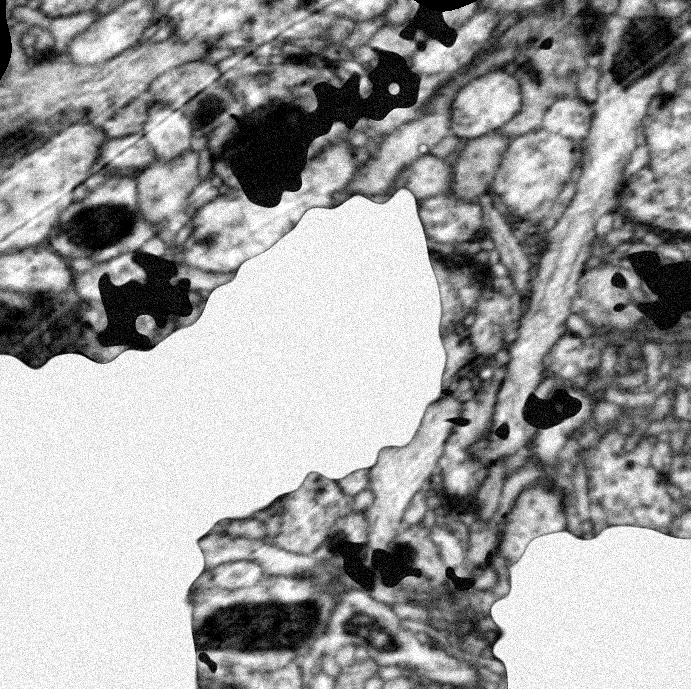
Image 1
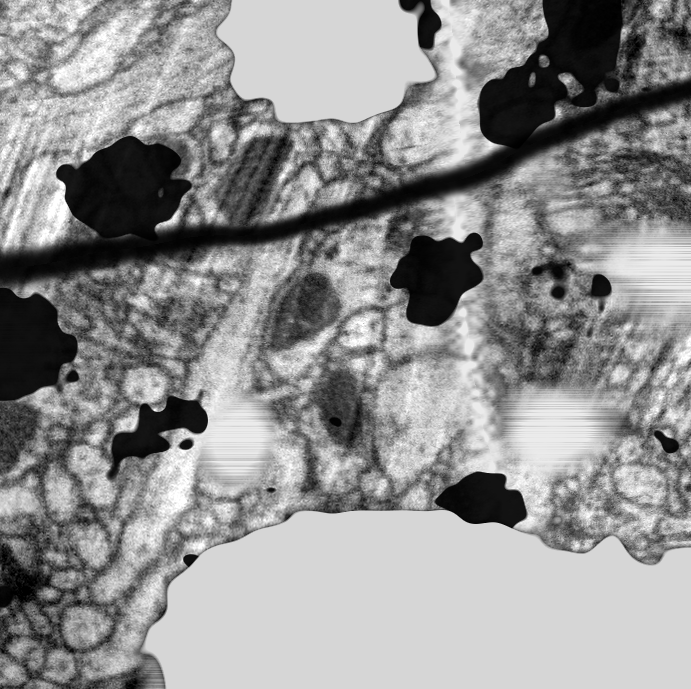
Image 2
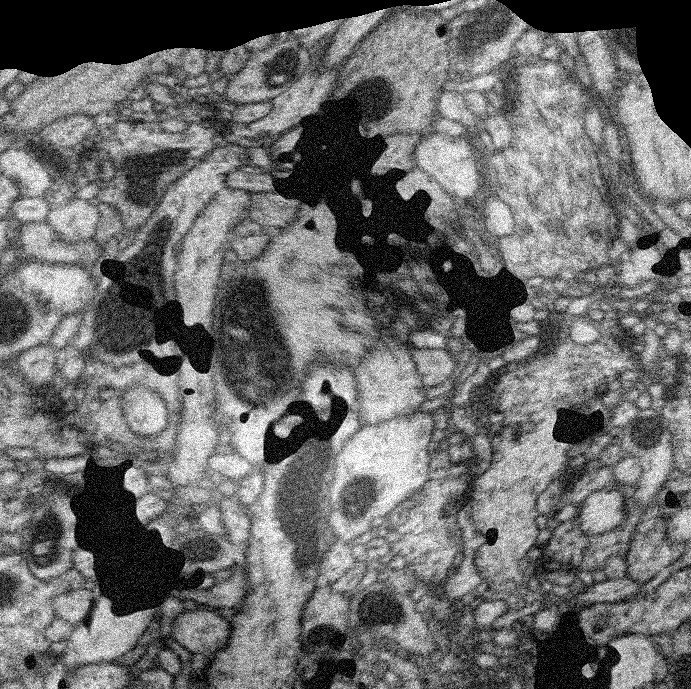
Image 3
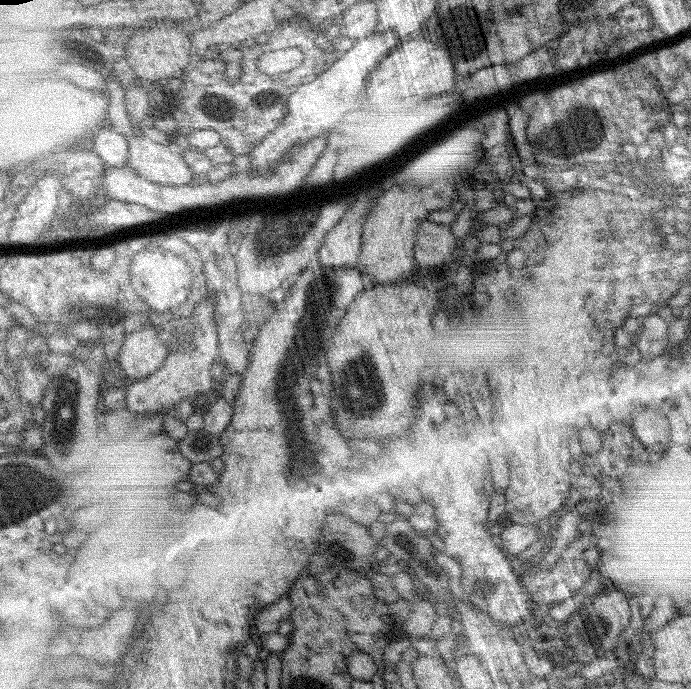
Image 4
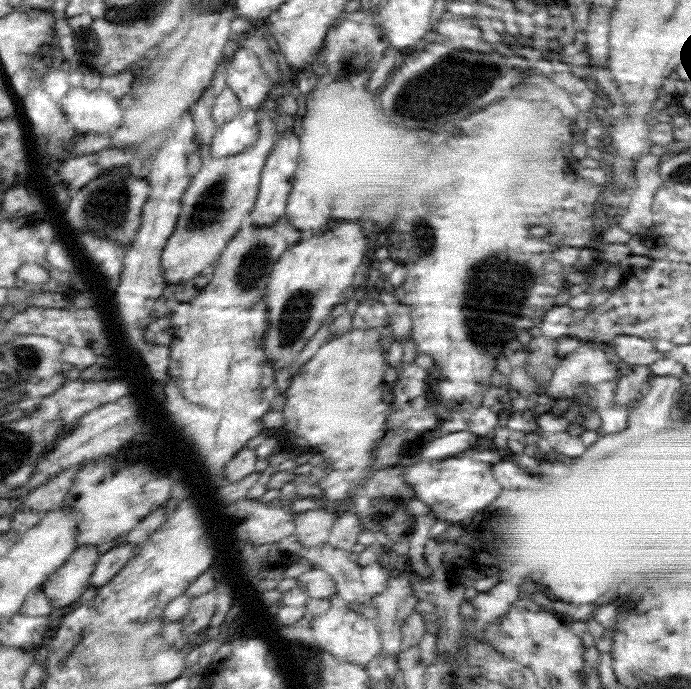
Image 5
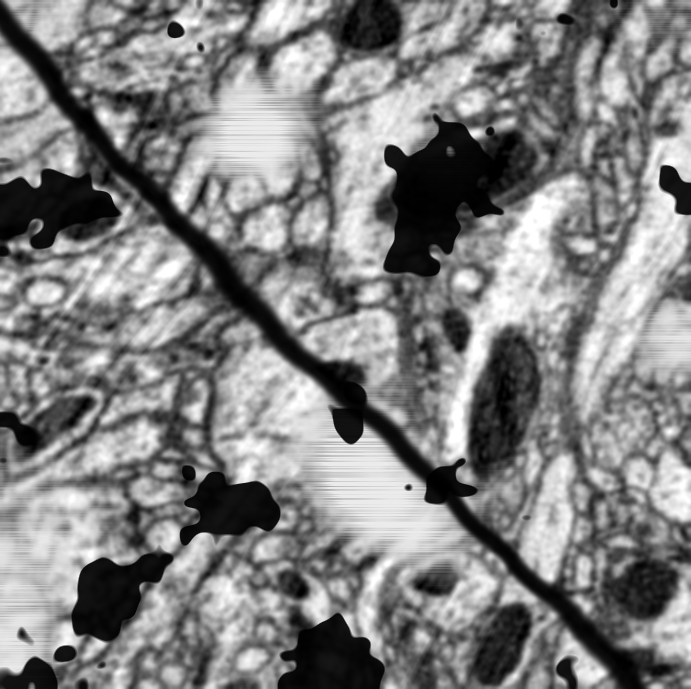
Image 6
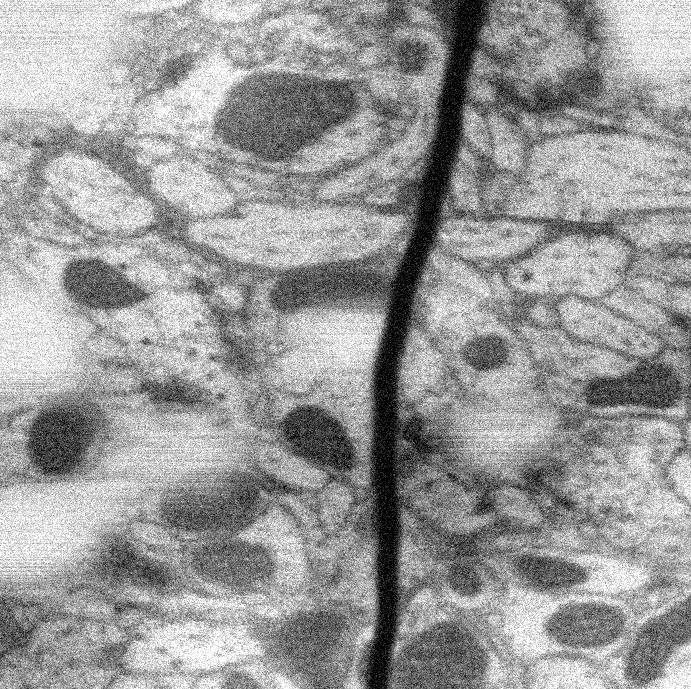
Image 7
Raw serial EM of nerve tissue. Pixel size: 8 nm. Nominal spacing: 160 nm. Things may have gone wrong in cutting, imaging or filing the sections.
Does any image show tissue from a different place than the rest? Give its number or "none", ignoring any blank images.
7

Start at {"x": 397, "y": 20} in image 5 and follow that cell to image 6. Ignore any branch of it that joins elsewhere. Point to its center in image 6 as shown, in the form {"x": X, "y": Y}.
{"x": 470, "y": 105}

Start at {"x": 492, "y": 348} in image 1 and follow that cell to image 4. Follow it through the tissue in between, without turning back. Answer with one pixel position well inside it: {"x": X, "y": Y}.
{"x": 435, "y": 246}

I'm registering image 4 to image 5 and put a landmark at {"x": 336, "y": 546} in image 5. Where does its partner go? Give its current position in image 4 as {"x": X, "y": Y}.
{"x": 437, "y": 626}

